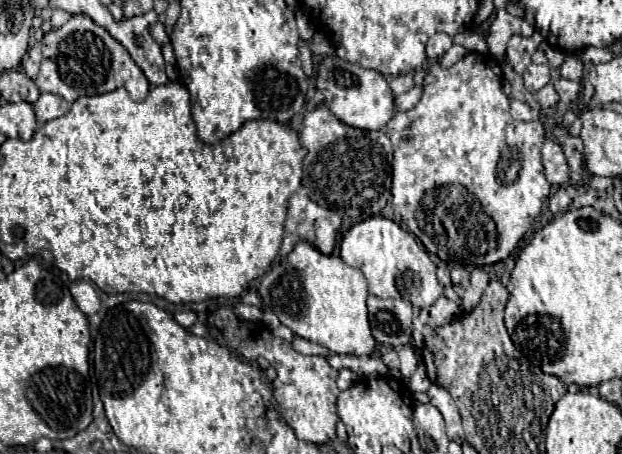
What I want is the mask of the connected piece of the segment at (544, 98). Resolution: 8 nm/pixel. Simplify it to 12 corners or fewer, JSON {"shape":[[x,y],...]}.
{"shape":[[552,82],[534,92],[542,110],[550,110],[558,102]]}

